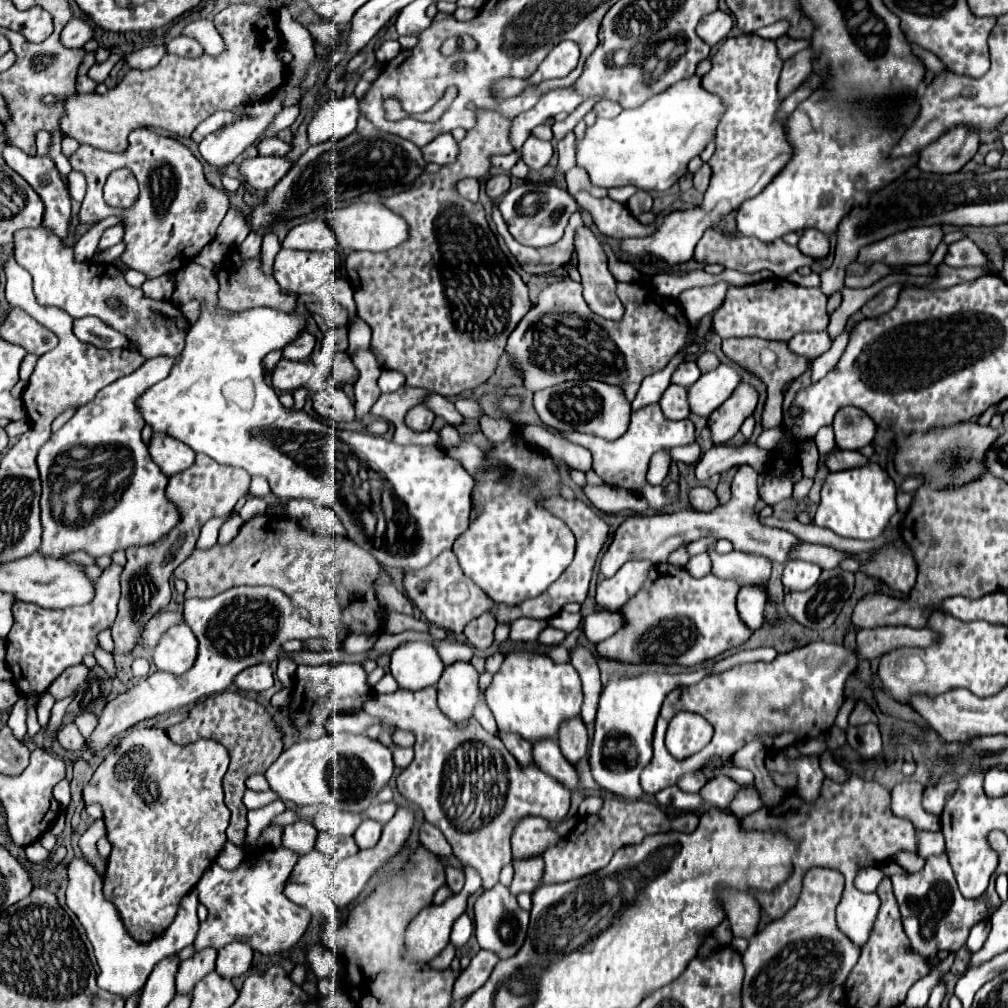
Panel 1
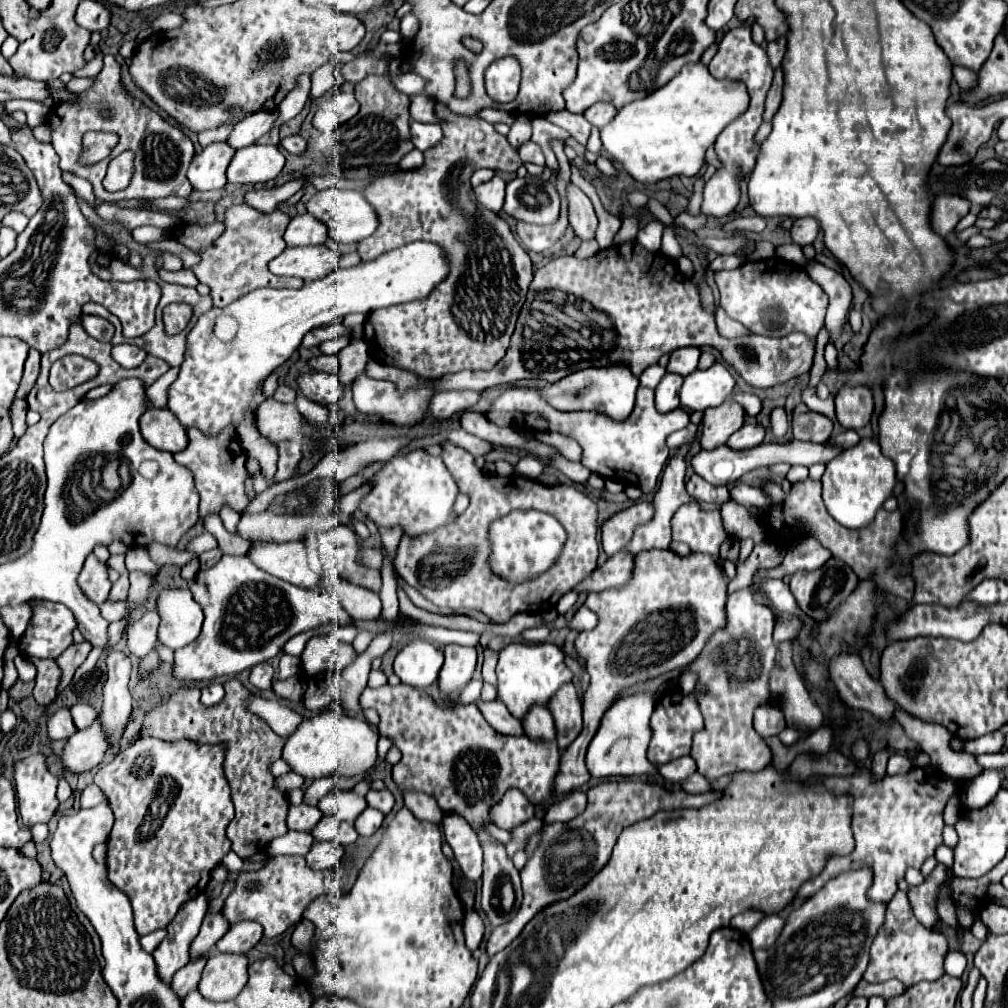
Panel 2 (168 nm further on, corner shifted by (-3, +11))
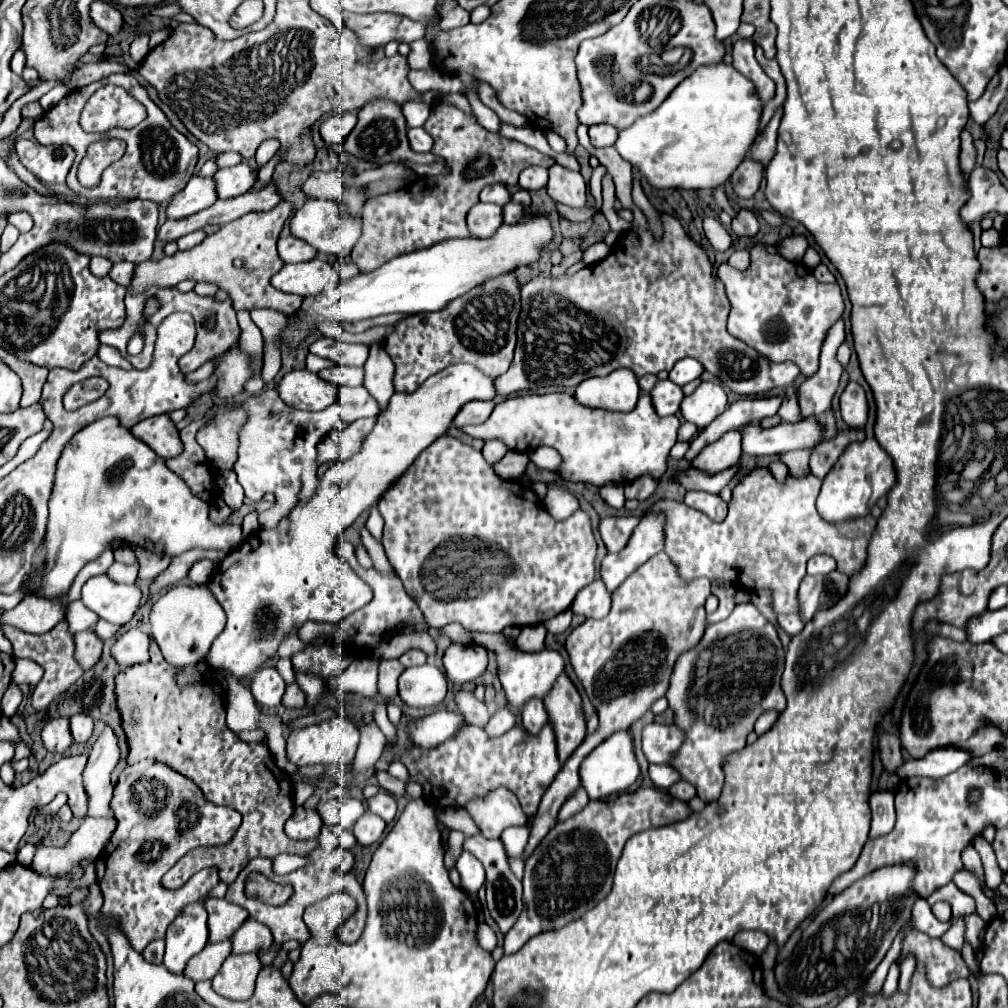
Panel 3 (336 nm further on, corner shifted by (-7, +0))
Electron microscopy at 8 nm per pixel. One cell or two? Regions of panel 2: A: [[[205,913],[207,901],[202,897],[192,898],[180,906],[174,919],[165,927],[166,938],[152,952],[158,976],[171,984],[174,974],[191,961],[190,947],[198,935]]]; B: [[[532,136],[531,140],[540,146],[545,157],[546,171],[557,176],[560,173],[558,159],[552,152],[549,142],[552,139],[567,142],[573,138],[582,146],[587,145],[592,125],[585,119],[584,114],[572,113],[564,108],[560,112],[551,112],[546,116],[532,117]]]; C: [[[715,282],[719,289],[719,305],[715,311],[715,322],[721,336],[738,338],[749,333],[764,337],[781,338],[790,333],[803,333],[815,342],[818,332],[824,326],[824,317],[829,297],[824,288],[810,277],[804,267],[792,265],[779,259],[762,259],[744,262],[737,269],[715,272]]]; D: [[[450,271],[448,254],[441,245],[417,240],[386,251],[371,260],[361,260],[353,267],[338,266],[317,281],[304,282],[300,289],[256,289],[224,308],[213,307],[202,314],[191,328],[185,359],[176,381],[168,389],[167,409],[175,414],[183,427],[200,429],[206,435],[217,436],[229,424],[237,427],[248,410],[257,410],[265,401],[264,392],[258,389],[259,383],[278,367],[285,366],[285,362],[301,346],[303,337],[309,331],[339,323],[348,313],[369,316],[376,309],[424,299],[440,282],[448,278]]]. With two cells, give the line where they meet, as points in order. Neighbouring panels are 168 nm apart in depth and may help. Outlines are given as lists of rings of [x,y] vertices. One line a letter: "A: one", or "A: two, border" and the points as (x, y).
A: one
B: two, border (545, 116), (546, 119), (563, 128), (571, 137)
C: two, border (720, 304), (730, 318), (737, 320), (749, 332)
D: one

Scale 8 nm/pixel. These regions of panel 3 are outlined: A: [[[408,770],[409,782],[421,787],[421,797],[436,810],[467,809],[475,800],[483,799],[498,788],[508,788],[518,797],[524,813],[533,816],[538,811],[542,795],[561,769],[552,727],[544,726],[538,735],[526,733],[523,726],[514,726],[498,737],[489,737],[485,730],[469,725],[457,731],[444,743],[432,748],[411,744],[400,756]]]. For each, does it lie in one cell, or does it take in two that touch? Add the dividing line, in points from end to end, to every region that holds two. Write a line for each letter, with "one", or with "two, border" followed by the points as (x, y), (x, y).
A: one

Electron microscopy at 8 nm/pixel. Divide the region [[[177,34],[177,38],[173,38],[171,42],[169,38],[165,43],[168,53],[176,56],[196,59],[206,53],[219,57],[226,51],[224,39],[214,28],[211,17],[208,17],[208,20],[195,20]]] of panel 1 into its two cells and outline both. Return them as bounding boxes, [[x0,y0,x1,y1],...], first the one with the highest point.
[[180,17,226,57],[165,33,204,59]]

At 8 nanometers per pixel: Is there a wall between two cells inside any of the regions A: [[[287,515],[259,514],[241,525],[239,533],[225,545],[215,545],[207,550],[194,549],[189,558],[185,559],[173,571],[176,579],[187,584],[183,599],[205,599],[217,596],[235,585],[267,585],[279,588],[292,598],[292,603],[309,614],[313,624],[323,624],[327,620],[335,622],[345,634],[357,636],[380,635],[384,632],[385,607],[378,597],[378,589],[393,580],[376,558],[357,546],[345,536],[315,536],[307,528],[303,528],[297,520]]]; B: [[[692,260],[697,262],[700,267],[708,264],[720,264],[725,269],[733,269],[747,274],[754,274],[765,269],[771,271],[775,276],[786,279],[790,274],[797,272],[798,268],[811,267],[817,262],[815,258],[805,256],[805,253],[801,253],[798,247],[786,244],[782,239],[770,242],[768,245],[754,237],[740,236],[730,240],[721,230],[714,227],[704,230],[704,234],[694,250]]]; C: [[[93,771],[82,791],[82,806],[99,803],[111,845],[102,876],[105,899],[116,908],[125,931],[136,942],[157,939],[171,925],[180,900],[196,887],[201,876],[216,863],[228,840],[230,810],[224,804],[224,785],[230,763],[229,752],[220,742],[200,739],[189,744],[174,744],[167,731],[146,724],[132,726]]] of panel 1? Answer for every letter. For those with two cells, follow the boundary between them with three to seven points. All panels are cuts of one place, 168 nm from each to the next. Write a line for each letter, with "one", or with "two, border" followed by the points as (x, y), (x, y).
A: one
B: one
C: one

